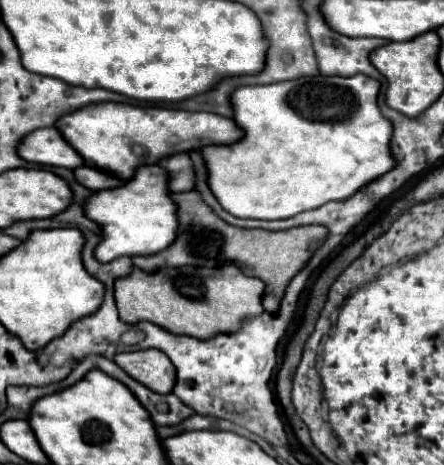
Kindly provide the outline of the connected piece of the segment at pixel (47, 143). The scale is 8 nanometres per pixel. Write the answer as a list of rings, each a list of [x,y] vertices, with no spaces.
[[[37,129],[25,137],[19,147],[19,155],[37,165],[51,165],[51,167],[67,167],[77,169],[83,165],[81,155],[65,141],[65,137],[55,129]]]

